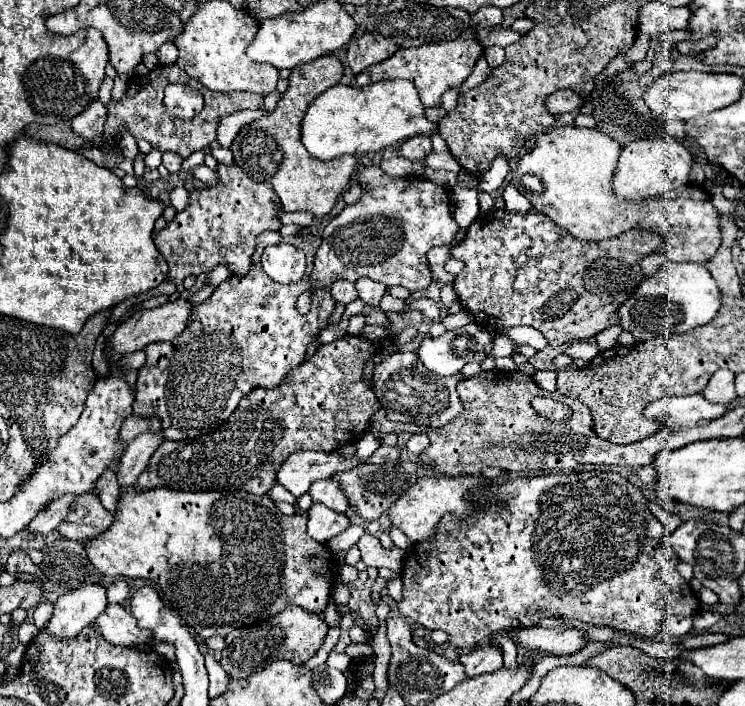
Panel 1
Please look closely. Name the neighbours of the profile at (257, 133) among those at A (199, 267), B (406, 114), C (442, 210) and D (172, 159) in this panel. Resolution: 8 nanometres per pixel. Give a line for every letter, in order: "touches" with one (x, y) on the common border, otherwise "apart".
A: touches (261, 181)
B: touches (300, 131)
C: touches (353, 173)
D: apart

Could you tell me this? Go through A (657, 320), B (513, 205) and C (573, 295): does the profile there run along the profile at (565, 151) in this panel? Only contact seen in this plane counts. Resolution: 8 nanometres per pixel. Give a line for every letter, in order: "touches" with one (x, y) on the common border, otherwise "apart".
A: touches (685, 261)
B: touches (522, 194)
C: touches (593, 240)

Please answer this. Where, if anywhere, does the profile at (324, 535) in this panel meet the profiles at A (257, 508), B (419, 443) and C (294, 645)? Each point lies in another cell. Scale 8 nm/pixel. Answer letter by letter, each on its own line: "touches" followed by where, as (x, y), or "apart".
A: touches (309, 534)
B: apart
C: apart

